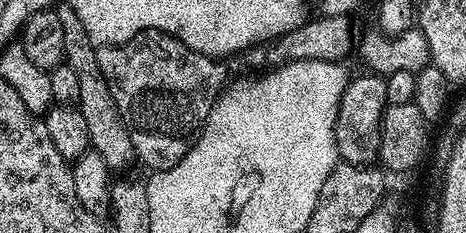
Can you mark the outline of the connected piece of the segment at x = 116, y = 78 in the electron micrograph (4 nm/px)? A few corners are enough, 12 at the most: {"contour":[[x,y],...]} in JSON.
{"contour":[[154,28],[98,47],[137,160],[171,170],[220,63]]}

